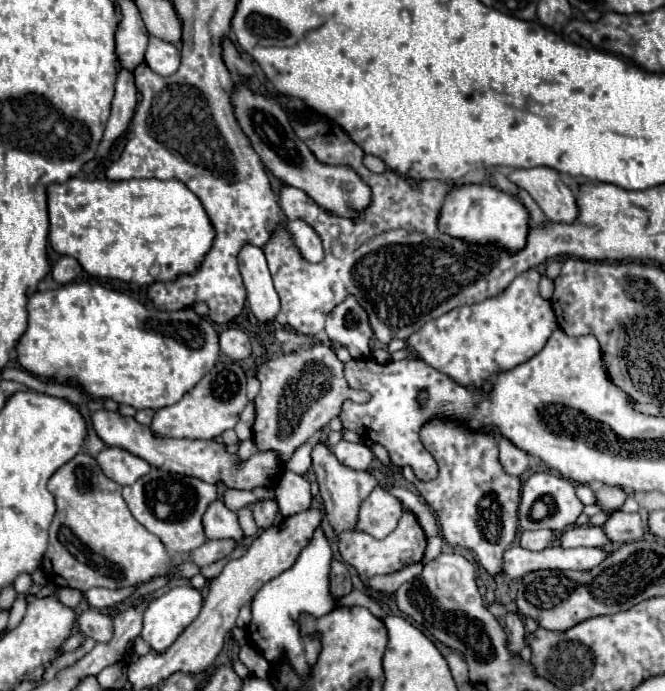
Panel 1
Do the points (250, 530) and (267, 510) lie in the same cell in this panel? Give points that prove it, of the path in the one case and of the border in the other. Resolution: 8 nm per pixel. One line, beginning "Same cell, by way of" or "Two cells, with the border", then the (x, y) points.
Two cells, with the border (250, 507), (253, 513), (254, 521), (256, 522), (256, 525), (259, 527), (260, 531)

